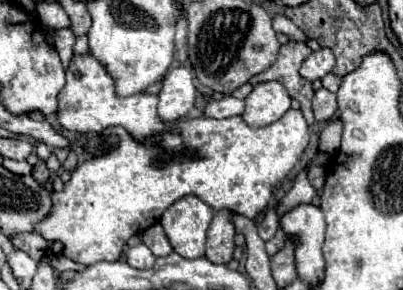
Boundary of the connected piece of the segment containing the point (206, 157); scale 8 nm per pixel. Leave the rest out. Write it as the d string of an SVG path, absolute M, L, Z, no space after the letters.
M289 108L277 122L265 126L265 128L251 128L245 124L241 116L233 118L195 118L195 120L181 120L181 124L175 126L175 130L183 136L189 154L181 158L167 160L163 168L155 166L155 160L161 156L161 148L157 146L157 138L137 142L133 140L121 126L110 127L104 130L104 135L119 136L119 146L103 156L92 157L79 164L71 180L65 184L63 192L53 192L53 210L51 214L35 224L35 232L39 232L47 242L63 242L65 250L63 254L73 258L79 264L91 266L99 260L117 260L123 246L133 234L145 232L153 222L159 222L161 214L179 198L197 194L205 204L209 204L215 210L235 210L247 218L255 218L259 210L263 210L271 196L277 182L281 182L289 170L297 164L299 156L303 154L305 146L309 144L309 128L301 114L301 110Z

